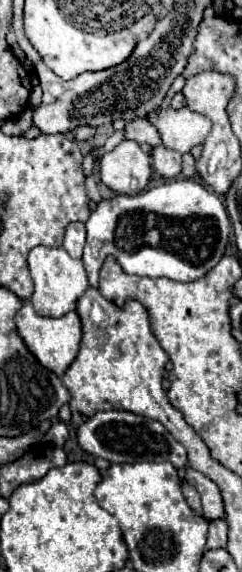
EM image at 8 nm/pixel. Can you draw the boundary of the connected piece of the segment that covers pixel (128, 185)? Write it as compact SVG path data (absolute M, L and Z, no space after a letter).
M123 139L113 151L99 157L101 181L115 193L135 195L149 183L149 155L135 141Z

